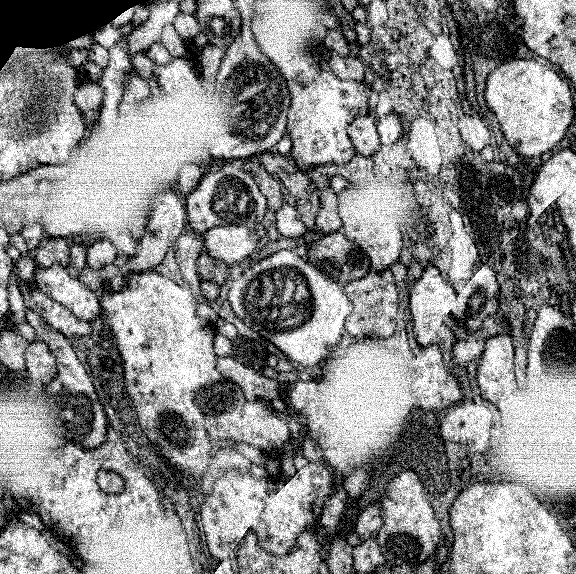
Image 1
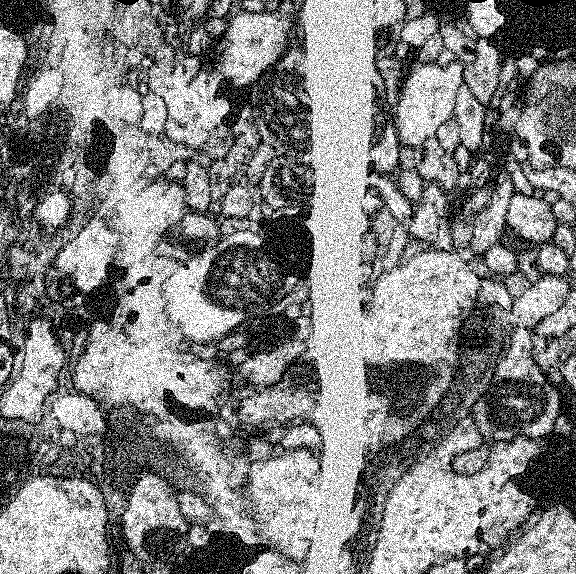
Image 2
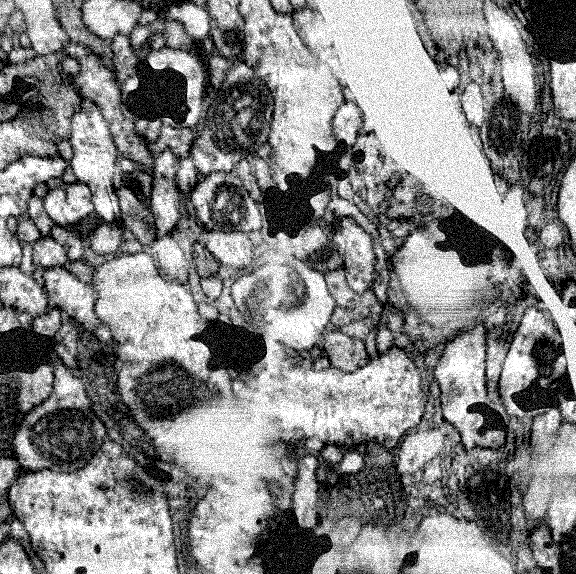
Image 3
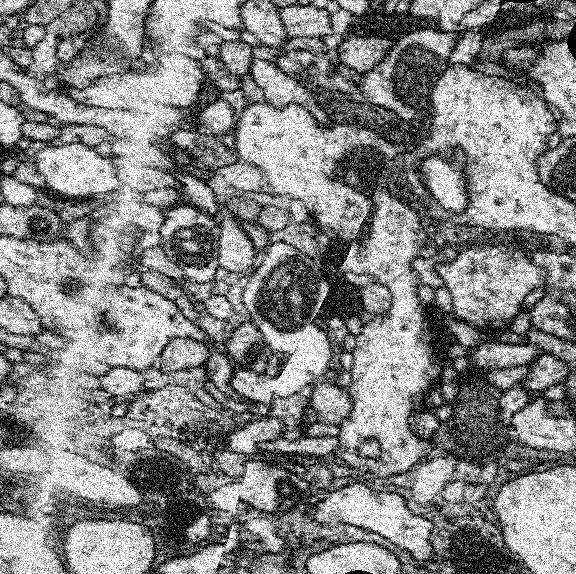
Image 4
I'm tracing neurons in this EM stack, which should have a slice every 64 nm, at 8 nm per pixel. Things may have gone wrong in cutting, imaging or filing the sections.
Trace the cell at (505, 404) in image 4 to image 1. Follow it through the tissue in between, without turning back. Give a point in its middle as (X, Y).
(369, 524)

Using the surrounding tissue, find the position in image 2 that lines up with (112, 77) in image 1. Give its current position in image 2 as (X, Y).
(495, 86)

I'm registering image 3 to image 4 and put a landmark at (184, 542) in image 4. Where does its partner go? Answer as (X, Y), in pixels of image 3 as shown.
(564, 153)

